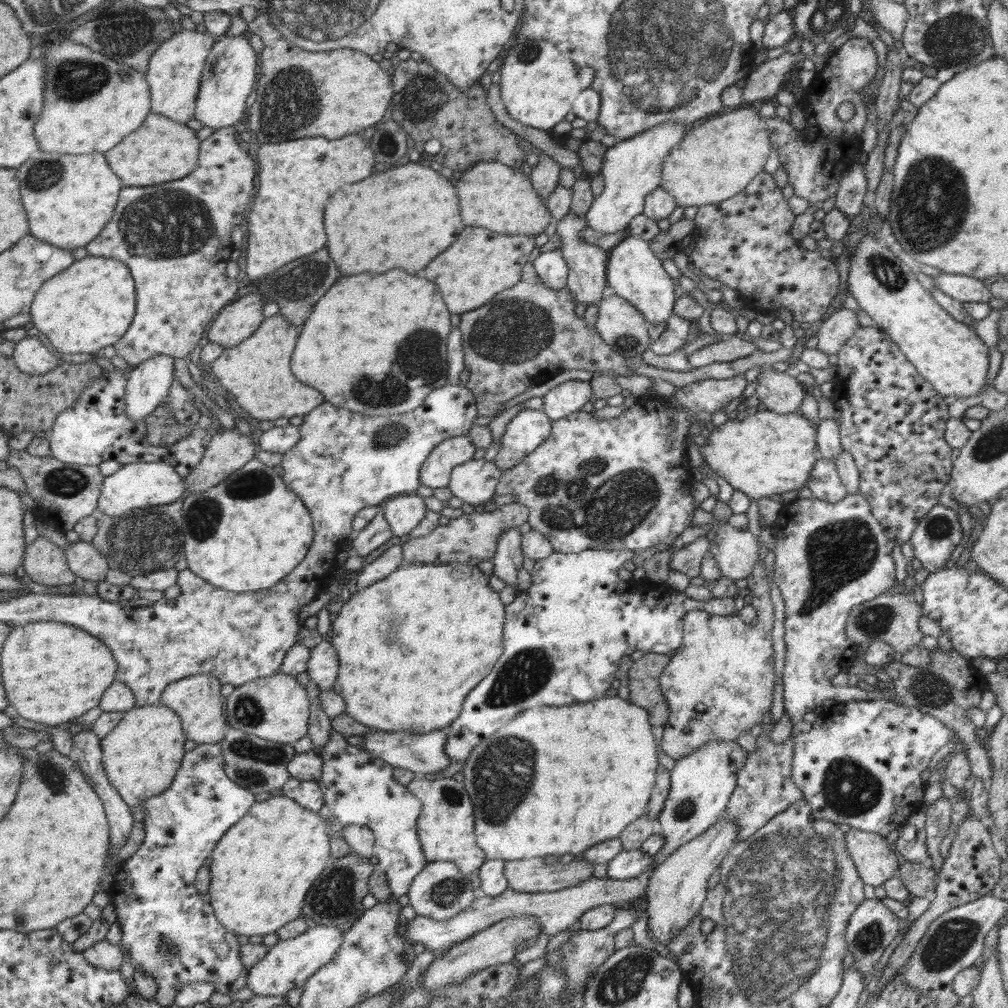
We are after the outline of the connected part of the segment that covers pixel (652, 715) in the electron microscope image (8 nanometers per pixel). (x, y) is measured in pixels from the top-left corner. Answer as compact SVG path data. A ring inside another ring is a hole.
M645 653L640 660L633 663L628 672L628 701L648 711L648 721L652 726L665 726L668 722L670 709L659 678L671 660L672 655Z

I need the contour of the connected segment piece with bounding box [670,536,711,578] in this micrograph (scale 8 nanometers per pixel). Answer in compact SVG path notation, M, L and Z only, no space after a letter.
M701 536L680 550L676 550L670 558L670 570L680 571L690 578L698 576L702 559L710 546L708 538Z

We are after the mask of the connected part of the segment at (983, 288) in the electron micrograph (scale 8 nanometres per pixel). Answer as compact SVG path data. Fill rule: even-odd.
M940 274L934 278L934 288L940 288L945 295L962 302L990 302L992 298L985 282L971 275Z

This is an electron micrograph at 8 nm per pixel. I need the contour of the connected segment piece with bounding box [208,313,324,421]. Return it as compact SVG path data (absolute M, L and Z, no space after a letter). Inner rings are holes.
M266 317L258 330L240 344L225 348L208 367L214 372L215 381L236 398L236 402L257 421L275 421L308 415L313 408L324 402L324 396L296 380L290 368L290 356L298 340L298 330L286 317Z

